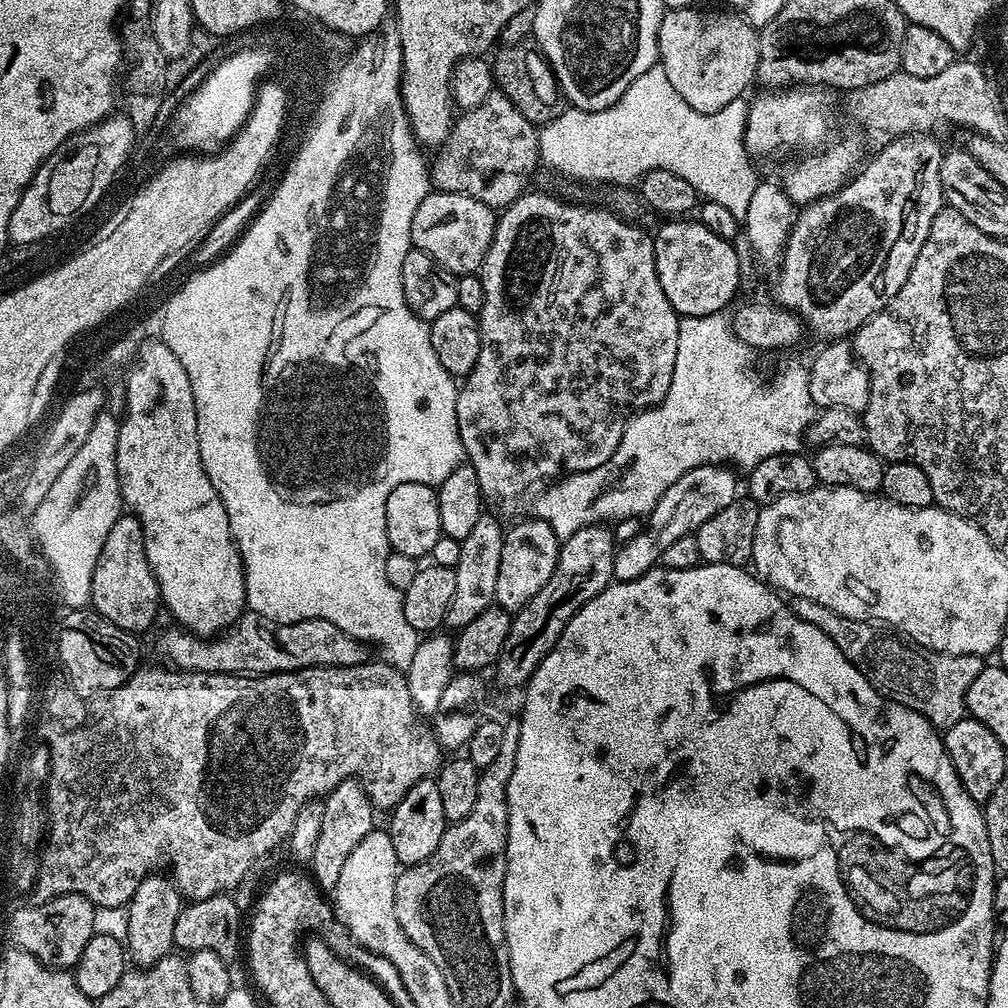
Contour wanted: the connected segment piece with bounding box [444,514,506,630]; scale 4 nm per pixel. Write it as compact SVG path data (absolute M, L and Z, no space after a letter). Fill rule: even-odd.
M481 514L478 518L478 523L474 526L474 530L470 530L470 534L466 534L466 538L460 541L462 554L458 558L458 566L455 569L456 589L454 590L454 598L450 602L450 610L444 619L444 624L447 627L452 627L452 630L465 628L467 624L474 622L474 618L478 618L478 614L482 614L482 610L495 605L496 587L498 586L498 562L502 562L502 542L505 531L505 525L500 525L494 517Z

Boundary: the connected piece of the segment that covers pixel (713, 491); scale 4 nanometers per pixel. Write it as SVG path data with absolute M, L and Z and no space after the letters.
M723 464L698 466L694 470L682 474L682 478L678 478L678 482L674 482L674 486L670 486L670 490L666 490L666 494L662 494L662 498L658 498L655 506L647 513L643 531L638 533L636 537L630 538L625 544L617 547L614 570L612 571L613 577L620 582L634 582L640 576L649 575L652 569L660 564L660 555L662 550L666 550L666 546L678 542L678 538L693 535L700 529L702 522L714 518L714 514L718 514L718 510L723 510L726 506L730 506L730 502L738 499L735 474L737 475L731 467Z

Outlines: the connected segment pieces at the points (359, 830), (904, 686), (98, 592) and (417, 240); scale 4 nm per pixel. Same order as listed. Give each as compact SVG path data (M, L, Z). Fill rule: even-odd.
M355 778L343 780L333 792L323 797L322 803L322 831L318 833L318 846L314 846L310 872L321 889L332 890L342 878L342 866L346 866L346 858L350 858L354 846L358 846L358 842L362 842L362 838L374 830L374 809L363 784Z
M791 597L790 612L799 623L826 634L826 638L834 642L837 653L868 681L868 687L874 689L876 695L900 705L901 709L915 712L919 719L929 720L936 730L947 730L965 719L966 690L970 690L970 682L974 682L985 668L985 657L974 654L955 656L921 648L899 635L887 636L880 632L879 623L851 620L818 602L810 602L810 598Z
M131 514L118 517L114 526L110 526L110 534L106 534L106 542L102 542L92 575L90 604L103 620L118 626L124 634L146 631L155 622L156 615L162 612L160 587L146 558L142 526Z
M429 191L425 200L414 210L412 242L443 268L455 272L457 277L479 273L496 233L498 216L493 208L470 198L466 194Z

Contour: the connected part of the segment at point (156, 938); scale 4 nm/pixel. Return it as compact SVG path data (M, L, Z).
M149 874L142 882L138 882L138 890L134 890L131 900L126 905L128 913L128 939L126 952L137 969L143 970L154 966L162 958L170 955L174 948L174 922L178 922L178 914L182 907L182 897L176 888L175 882L167 875Z

